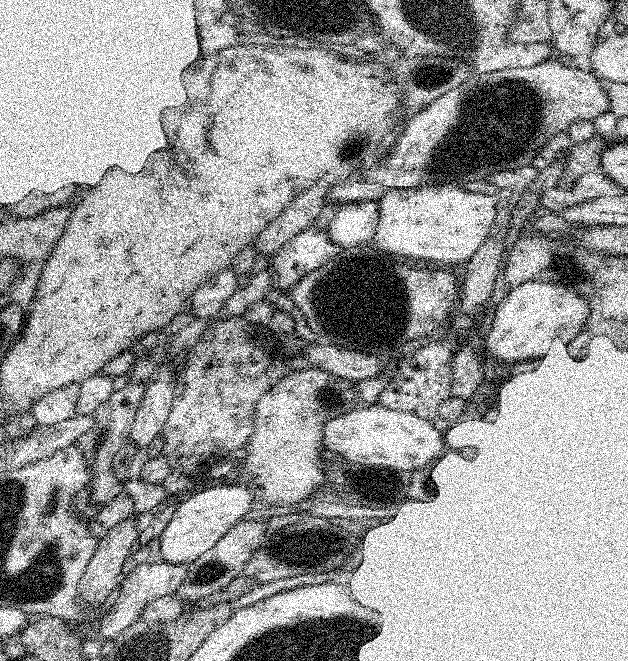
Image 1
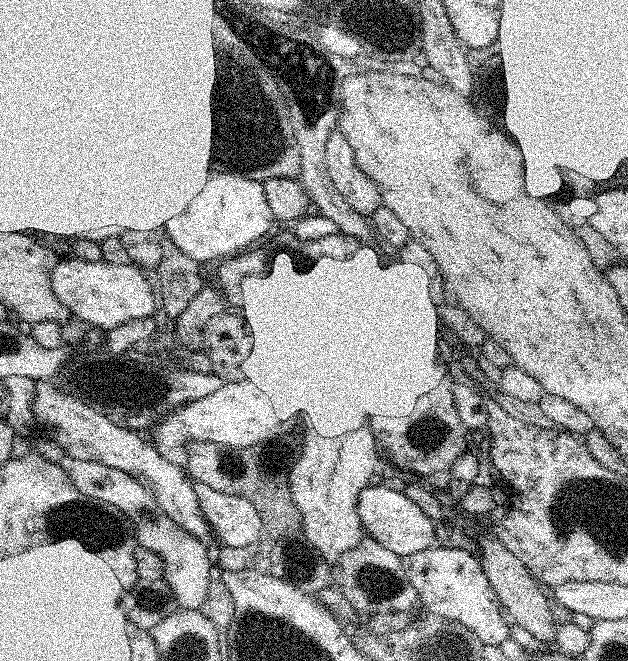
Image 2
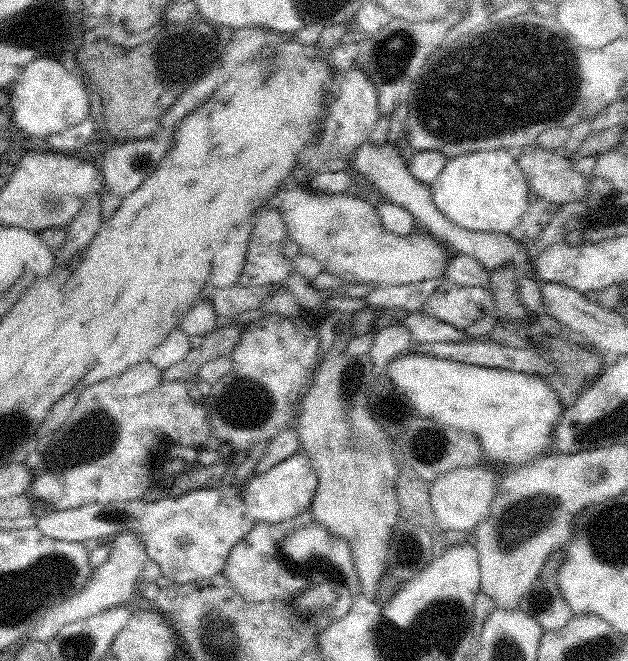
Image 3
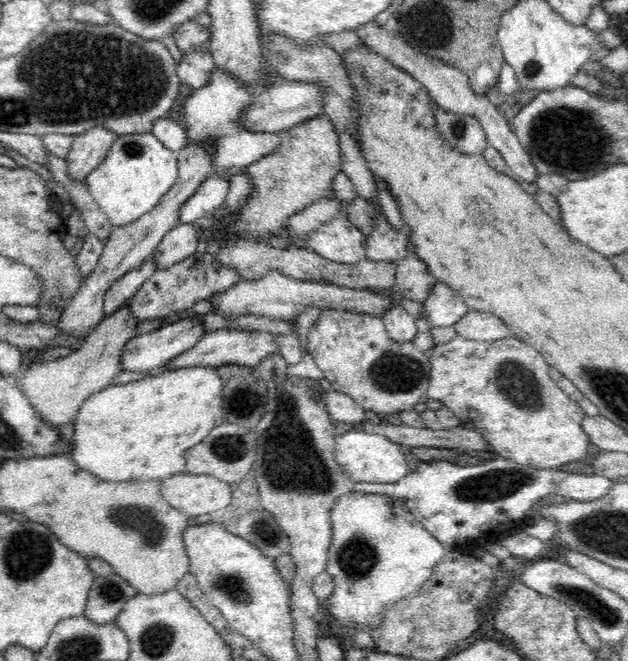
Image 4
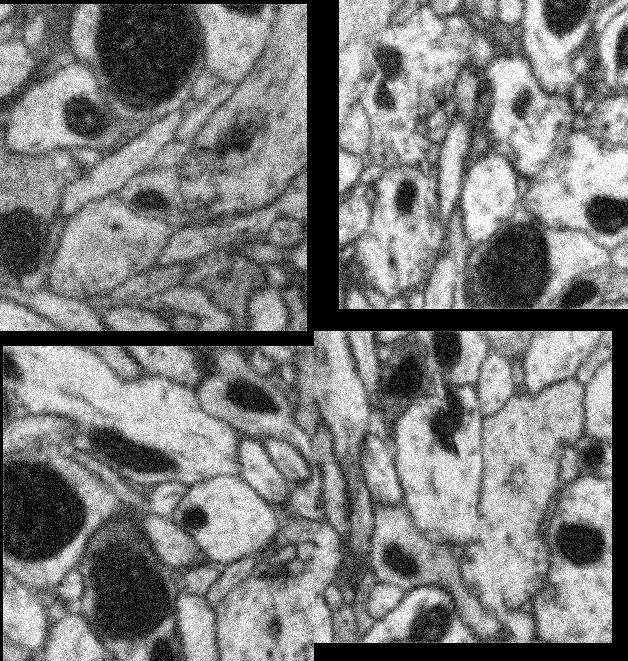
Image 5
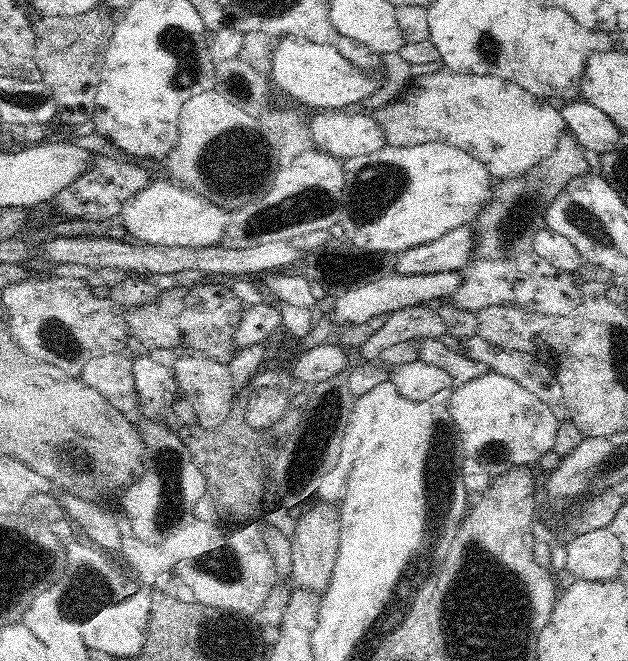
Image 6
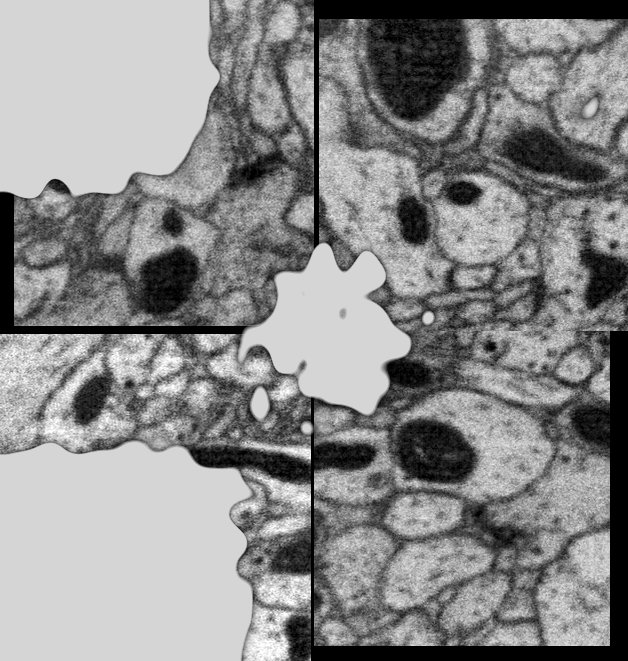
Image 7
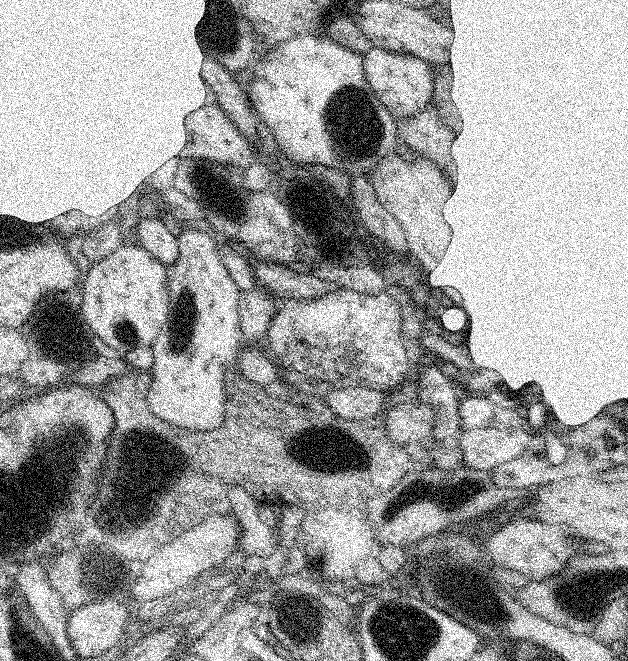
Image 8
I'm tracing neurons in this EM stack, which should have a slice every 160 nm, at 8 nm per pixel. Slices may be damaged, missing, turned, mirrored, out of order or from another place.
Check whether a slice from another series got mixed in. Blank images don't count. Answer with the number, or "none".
none

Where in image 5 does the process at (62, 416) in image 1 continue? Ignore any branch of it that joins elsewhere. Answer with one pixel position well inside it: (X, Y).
(355, 134)

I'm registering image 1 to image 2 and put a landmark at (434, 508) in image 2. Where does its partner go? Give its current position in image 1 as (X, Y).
(162, 513)

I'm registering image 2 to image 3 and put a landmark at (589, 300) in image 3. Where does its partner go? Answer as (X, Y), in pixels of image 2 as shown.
(95, 326)

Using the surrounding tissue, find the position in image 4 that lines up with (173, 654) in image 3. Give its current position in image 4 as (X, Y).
(500, 620)

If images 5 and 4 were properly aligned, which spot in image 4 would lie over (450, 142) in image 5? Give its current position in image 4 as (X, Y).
(432, 423)

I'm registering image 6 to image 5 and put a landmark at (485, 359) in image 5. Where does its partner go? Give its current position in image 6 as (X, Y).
(324, 155)

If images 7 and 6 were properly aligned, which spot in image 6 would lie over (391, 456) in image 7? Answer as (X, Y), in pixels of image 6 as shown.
(339, 192)

